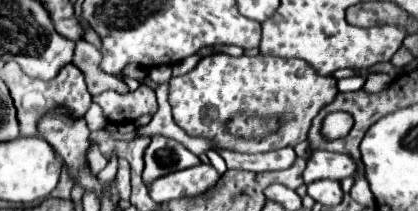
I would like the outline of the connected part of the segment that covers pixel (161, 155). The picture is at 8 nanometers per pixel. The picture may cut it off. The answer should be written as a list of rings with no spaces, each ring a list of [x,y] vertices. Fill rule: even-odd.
[[[156,134],[156,136],[152,136],[152,142],[146,148],[144,162],[146,162],[146,166],[144,166],[142,180],[146,186],[150,186],[154,180],[158,180],[170,172],[200,164],[200,158],[194,156],[190,150],[186,150],[180,142],[166,138],[162,134]]]

